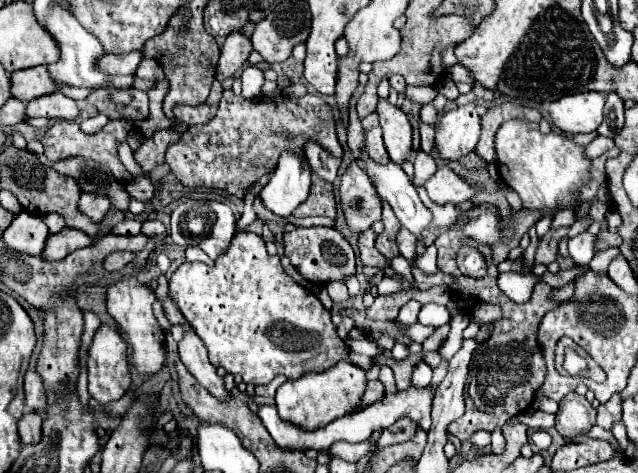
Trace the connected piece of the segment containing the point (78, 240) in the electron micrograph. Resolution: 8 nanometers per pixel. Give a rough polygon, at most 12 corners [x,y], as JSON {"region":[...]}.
{"region":[[66,226],[48,236],[44,260],[62,260],[90,246],[86,232]]}

